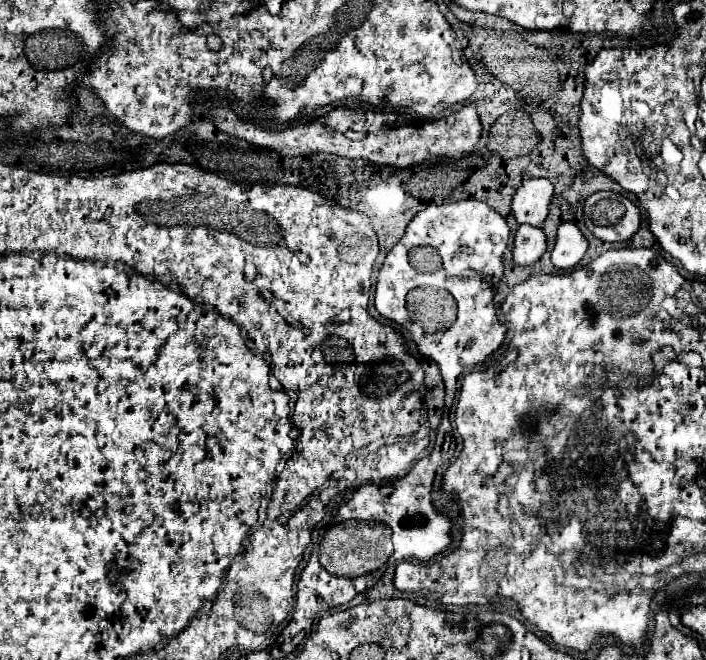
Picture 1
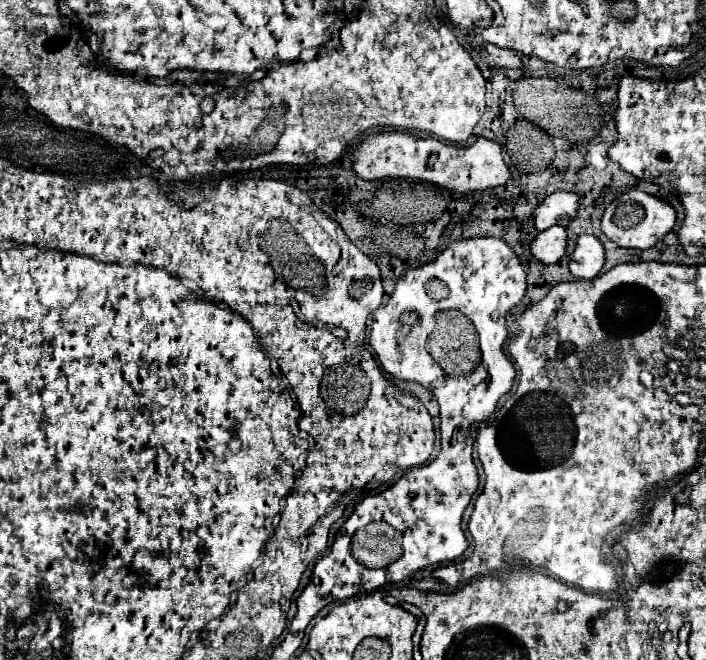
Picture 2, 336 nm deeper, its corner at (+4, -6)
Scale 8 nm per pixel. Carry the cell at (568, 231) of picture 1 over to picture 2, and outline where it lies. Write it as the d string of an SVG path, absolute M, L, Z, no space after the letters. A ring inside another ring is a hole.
M581 234L577 240L577 248L569 262L571 274L581 280L591 280L599 274L603 264L605 264L603 244L591 234Z

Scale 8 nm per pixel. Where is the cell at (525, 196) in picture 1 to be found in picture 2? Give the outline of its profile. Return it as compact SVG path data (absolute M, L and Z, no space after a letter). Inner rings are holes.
M555 192L547 196L533 212L535 226L539 230L547 230L555 224L567 226L577 216L579 194L575 192Z

